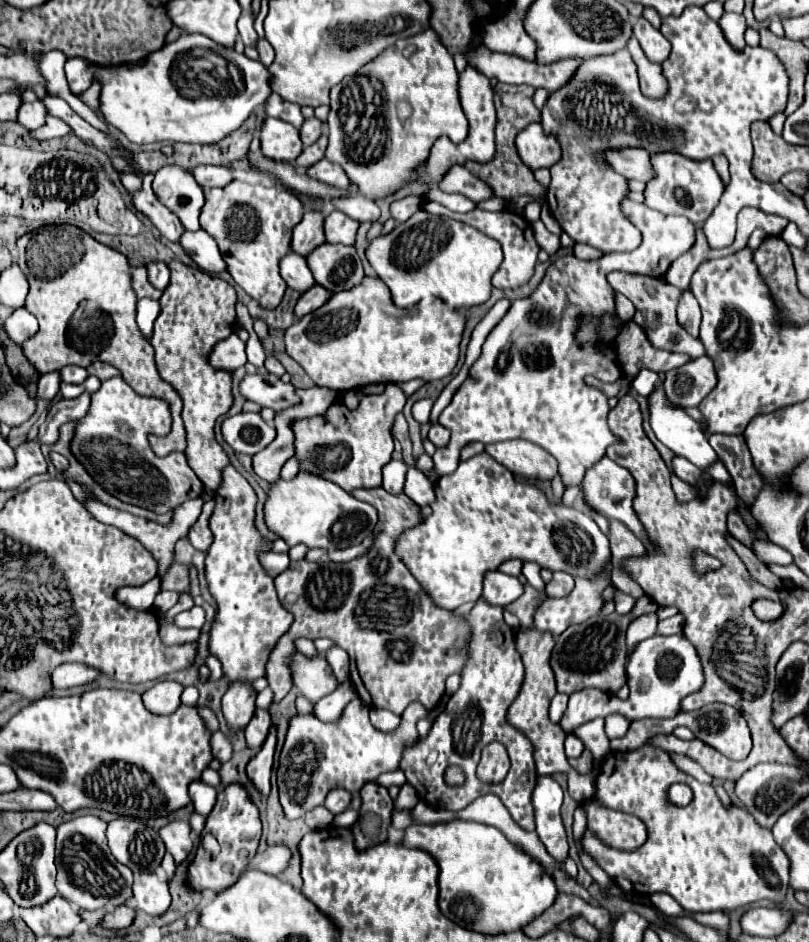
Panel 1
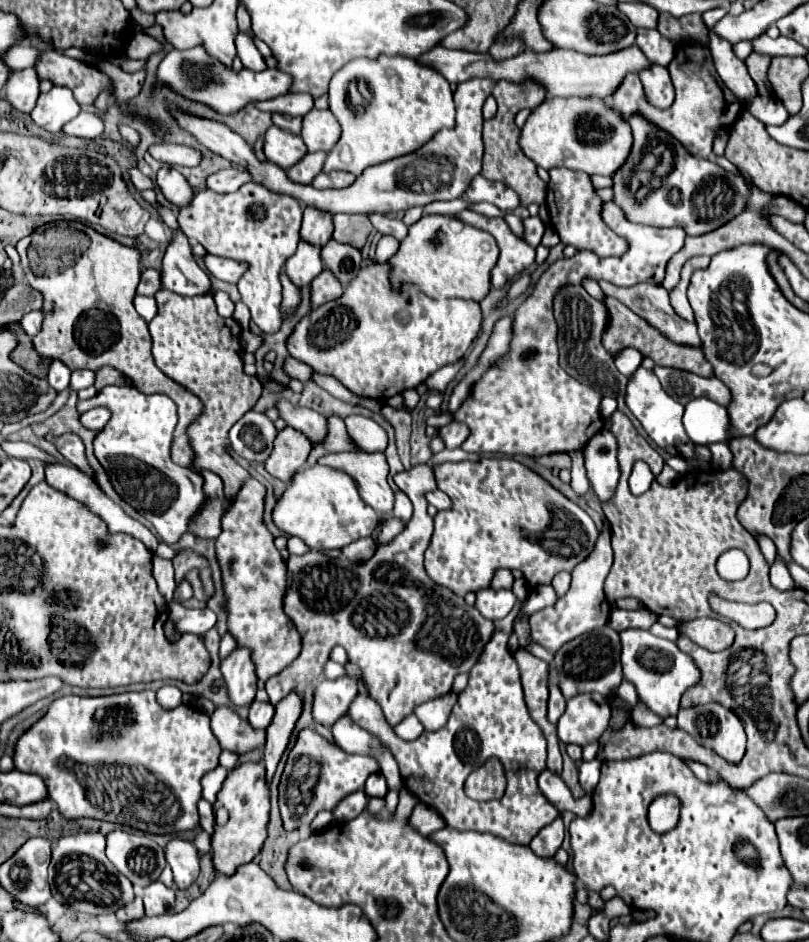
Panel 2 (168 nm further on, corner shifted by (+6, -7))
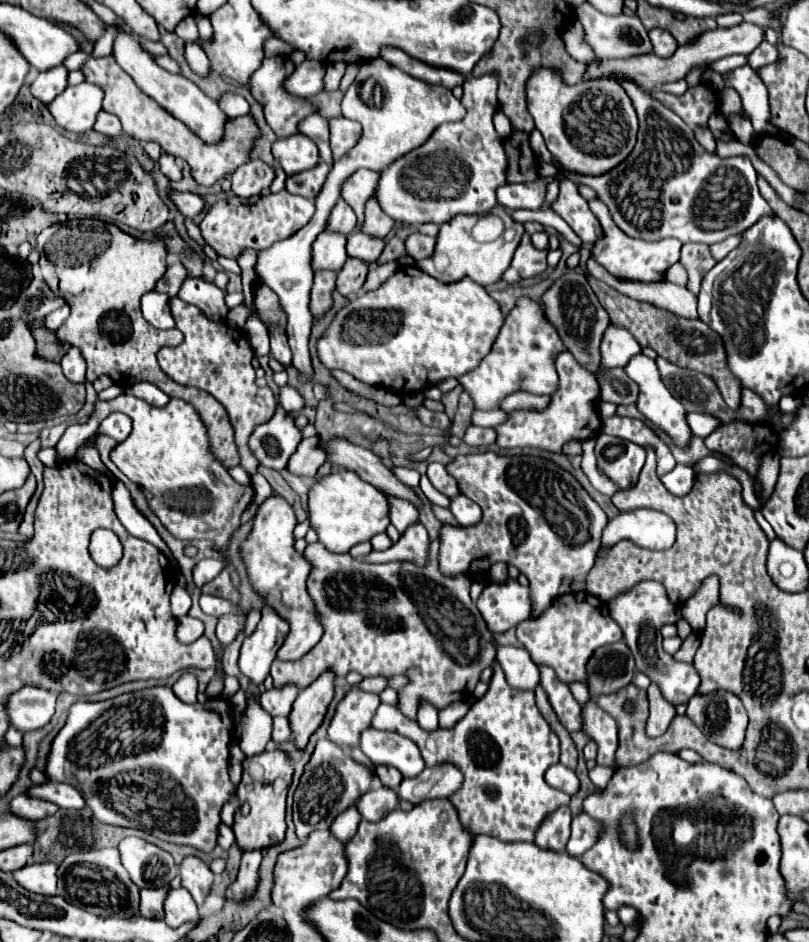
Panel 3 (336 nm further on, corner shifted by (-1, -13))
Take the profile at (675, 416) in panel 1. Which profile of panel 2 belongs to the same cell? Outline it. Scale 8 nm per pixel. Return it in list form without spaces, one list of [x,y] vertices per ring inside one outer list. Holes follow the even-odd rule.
[[[643,367],[637,369],[637,373],[629,379],[629,385],[627,385],[627,407],[631,409],[631,413],[639,419],[639,423],[643,425],[645,433],[665,451],[669,451],[671,455],[675,457],[683,457],[683,459],[693,459],[695,457],[695,443],[687,437],[685,433],[685,427],[683,427],[683,413],[685,413],[685,407],[681,403],[677,403],[675,399],[671,399],[659,379],[655,377],[653,371],[647,371]]]

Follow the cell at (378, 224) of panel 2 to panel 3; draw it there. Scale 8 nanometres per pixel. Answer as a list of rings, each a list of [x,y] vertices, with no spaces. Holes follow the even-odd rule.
[[[412,233],[406,239],[406,251],[414,261],[420,261],[420,259],[426,259],[428,255],[432,255],[434,247],[436,247],[436,239],[422,235],[422,233]]]

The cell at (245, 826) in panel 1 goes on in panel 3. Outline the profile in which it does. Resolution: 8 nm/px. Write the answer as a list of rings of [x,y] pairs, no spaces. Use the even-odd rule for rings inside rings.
[[[266,749],[264,753],[256,755],[256,757],[248,757],[244,763],[244,773],[242,773],[242,781],[238,785],[238,791],[248,791],[246,801],[250,803],[250,813],[248,815],[236,815],[236,823],[234,823],[234,835],[236,835],[236,843],[244,849],[264,849],[268,845],[276,845],[284,839],[284,831],[286,831],[286,795],[288,795],[288,787],[292,783],[292,775],[294,775],[294,767],[288,759],[288,753],[282,749]]]

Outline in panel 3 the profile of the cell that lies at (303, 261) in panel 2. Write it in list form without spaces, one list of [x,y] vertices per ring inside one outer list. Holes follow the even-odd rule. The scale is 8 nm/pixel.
[[[324,231],[318,235],[314,249],[312,249],[312,267],[314,271],[318,269],[332,269],[338,271],[346,263],[348,255],[344,251],[346,235],[340,235],[336,231]]]

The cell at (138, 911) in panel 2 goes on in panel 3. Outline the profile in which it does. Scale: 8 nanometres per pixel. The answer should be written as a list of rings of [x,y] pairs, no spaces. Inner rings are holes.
[[[170,887],[162,889],[142,889],[142,901],[140,901],[140,915],[162,919],[164,917],[164,895],[168,895]]]

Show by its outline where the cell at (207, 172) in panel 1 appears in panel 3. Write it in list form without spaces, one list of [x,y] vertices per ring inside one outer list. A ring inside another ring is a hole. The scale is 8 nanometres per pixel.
[[[254,159],[236,169],[236,173],[232,175],[232,191],[238,197],[248,199],[248,197],[262,193],[266,187],[270,187],[274,177],[276,177],[276,173],[274,173],[272,165],[268,165],[260,159]]]

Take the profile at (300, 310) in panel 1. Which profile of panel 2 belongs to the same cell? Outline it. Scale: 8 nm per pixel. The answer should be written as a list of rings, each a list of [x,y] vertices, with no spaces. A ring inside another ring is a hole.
[[[323,271],[311,283],[311,307],[321,307],[323,303],[337,299],[341,293],[343,293],[343,285],[329,271]]]

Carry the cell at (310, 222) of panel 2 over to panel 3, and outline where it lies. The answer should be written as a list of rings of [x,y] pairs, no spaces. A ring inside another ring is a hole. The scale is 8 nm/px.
[[[340,199],[336,203],[336,207],[332,209],[332,213],[330,213],[328,231],[340,231],[340,233],[348,235],[354,227],[356,227],[356,215],[354,215],[354,211],[352,211],[352,207],[344,199]]]

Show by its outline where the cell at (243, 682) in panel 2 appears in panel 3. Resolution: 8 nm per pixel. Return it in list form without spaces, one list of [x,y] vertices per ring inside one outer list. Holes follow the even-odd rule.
[[[262,607],[262,619],[256,631],[246,637],[240,649],[240,671],[252,679],[254,685],[260,685],[270,673],[270,665],[276,659],[280,643],[288,635],[288,621],[280,619],[272,607]]]

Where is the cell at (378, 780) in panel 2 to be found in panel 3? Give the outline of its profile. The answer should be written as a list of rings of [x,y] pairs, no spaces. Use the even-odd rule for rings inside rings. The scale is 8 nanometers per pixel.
[[[376,767],[376,773],[382,779],[382,785],[386,785],[390,789],[396,789],[400,785],[400,781],[402,781],[400,771],[396,771],[392,767]]]

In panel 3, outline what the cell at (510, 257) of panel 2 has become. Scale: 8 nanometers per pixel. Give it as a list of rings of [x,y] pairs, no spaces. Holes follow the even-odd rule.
[[[526,233],[520,247],[516,249],[514,253],[514,259],[510,263],[510,267],[506,269],[504,273],[504,281],[508,283],[516,283],[520,279],[526,279],[526,277],[534,277],[534,275],[540,275],[548,263],[546,263],[546,255],[548,251],[540,251],[532,245],[530,241],[530,235]]]

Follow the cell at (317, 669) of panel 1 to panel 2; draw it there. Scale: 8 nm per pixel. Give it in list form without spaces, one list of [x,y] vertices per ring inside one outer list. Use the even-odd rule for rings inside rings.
[[[353,677],[317,681],[313,693],[313,719],[325,727],[331,727],[341,715],[347,713],[355,695],[357,681]]]

